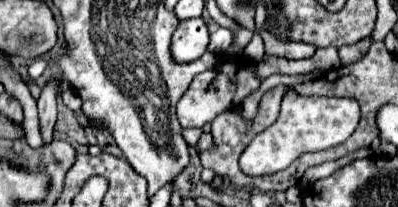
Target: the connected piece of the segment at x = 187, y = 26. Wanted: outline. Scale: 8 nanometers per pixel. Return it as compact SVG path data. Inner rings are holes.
M202 18L184 20L178 24L174 36L172 36L172 58L178 64L188 64L192 60L198 60L208 46L208 28L202 22Z

